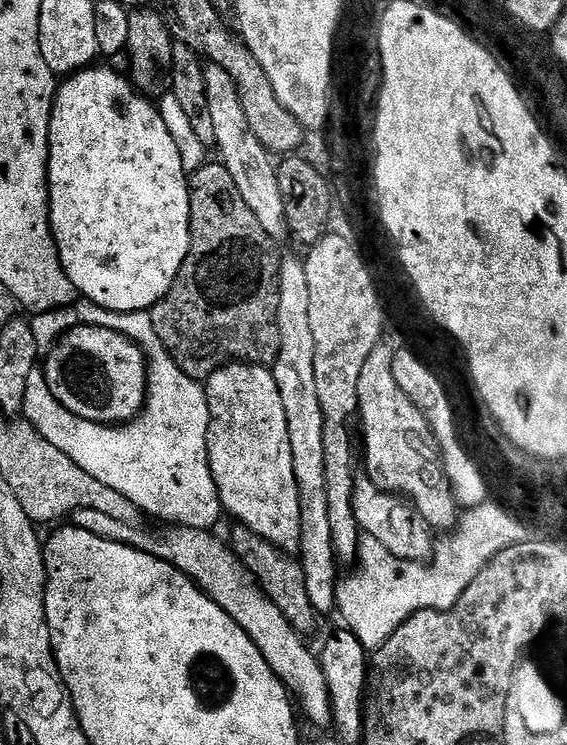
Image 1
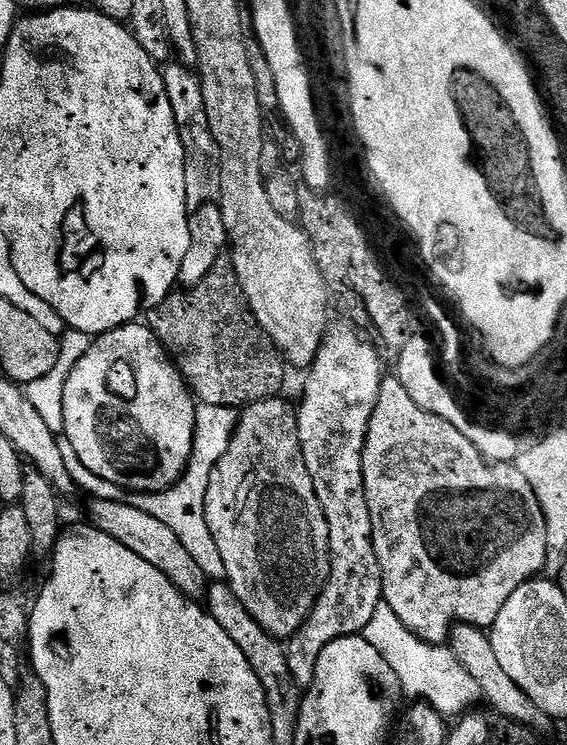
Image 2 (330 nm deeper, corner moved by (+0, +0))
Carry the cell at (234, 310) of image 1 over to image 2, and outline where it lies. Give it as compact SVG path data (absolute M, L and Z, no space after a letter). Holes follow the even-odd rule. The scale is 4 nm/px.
M231 263L216 264L214 270L202 278L202 282L190 289L172 291L158 307L147 313L146 323L168 355L175 360L199 403L243 410L254 402L271 400L281 395L286 361L254 318Z

